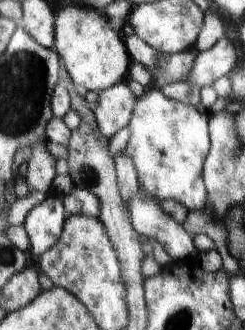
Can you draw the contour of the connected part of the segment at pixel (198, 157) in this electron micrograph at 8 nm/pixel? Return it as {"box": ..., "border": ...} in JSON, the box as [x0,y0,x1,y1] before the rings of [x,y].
{"box":[124,88,212,210],"border":[[[146,88],[144,94],[136,100],[129,121],[131,136],[124,151],[133,159],[140,189],[152,194],[158,201],[176,199],[190,210],[202,210],[207,200],[204,182],[205,157],[209,155],[212,139],[209,137],[210,112],[200,105],[186,105],[167,98],[162,90]]]}

